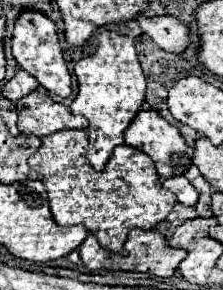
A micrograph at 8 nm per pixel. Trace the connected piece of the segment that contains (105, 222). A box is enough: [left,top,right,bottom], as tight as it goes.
[34,129,178,253]

